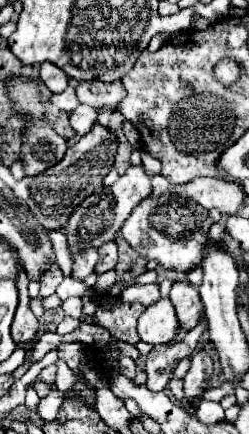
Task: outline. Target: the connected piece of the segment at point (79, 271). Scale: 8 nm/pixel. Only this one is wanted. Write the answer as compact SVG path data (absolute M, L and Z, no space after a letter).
M87 249L83 255L75 257L73 275L79 279L87 279L95 271L95 263L97 263L97 249Z

